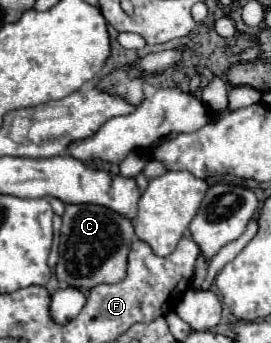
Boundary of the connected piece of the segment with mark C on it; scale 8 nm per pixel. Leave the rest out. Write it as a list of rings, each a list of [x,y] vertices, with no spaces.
[[[67,204],[61,226],[57,280],[61,288],[79,288],[83,292],[99,284],[117,284],[127,276],[127,254],[133,244],[133,224],[121,214],[95,204]]]

